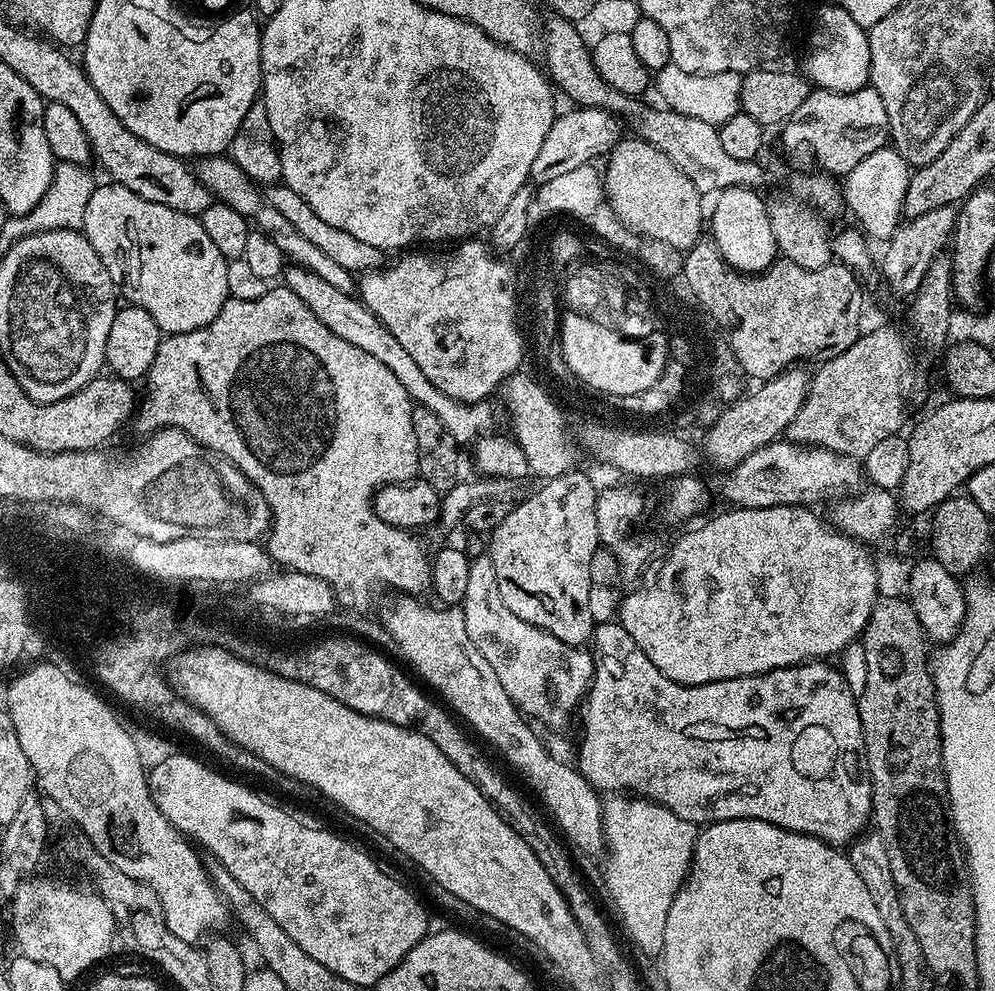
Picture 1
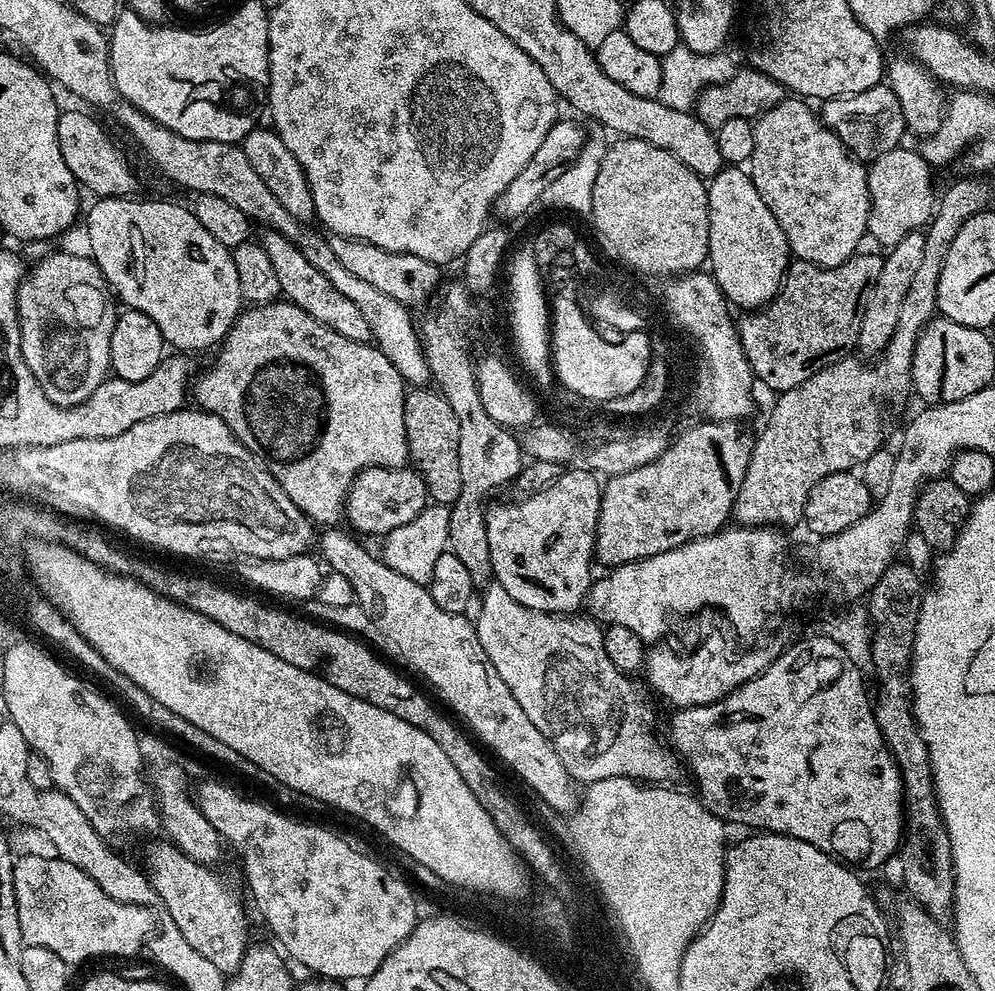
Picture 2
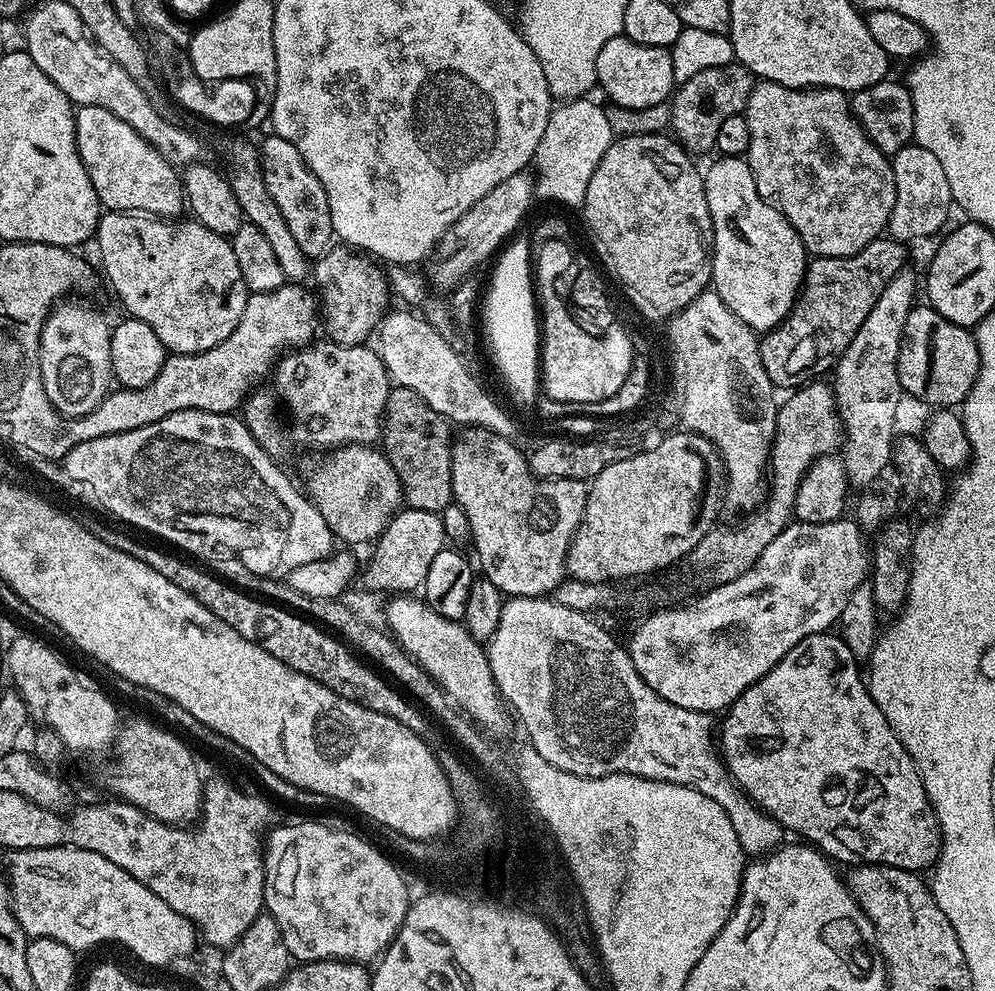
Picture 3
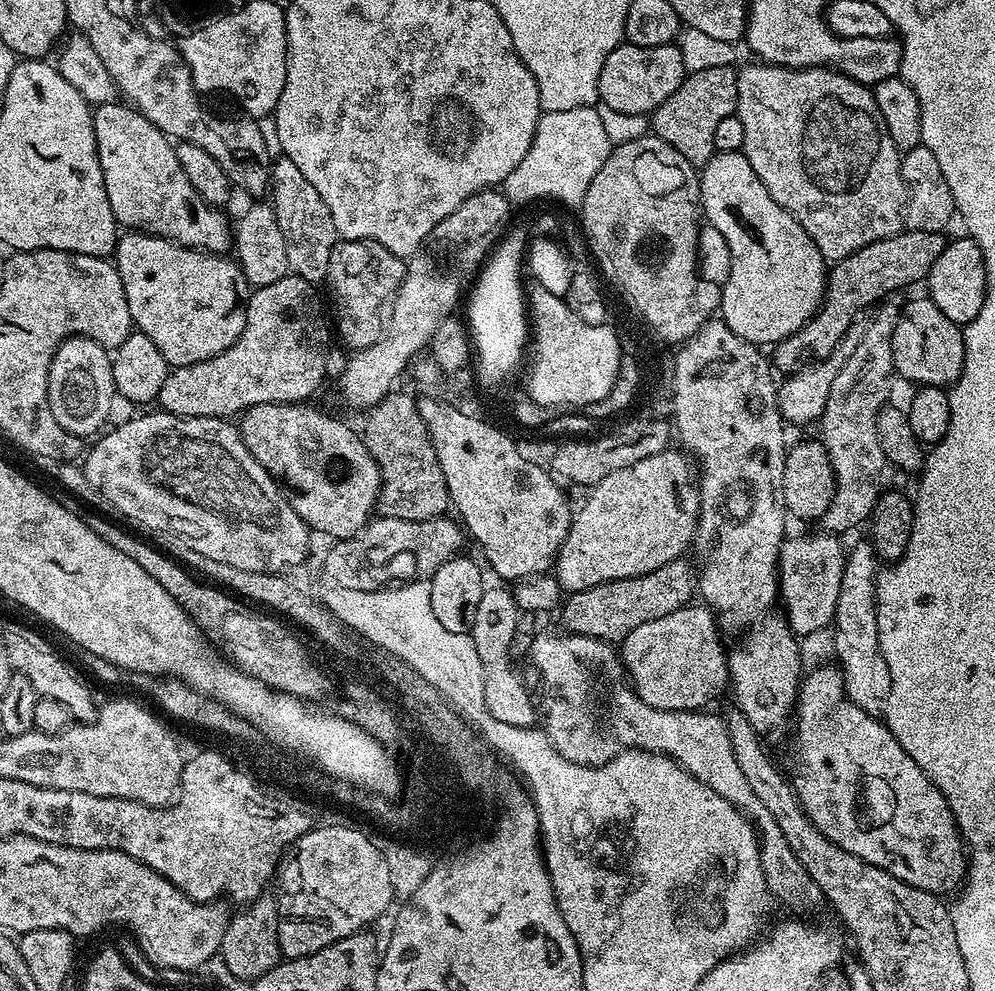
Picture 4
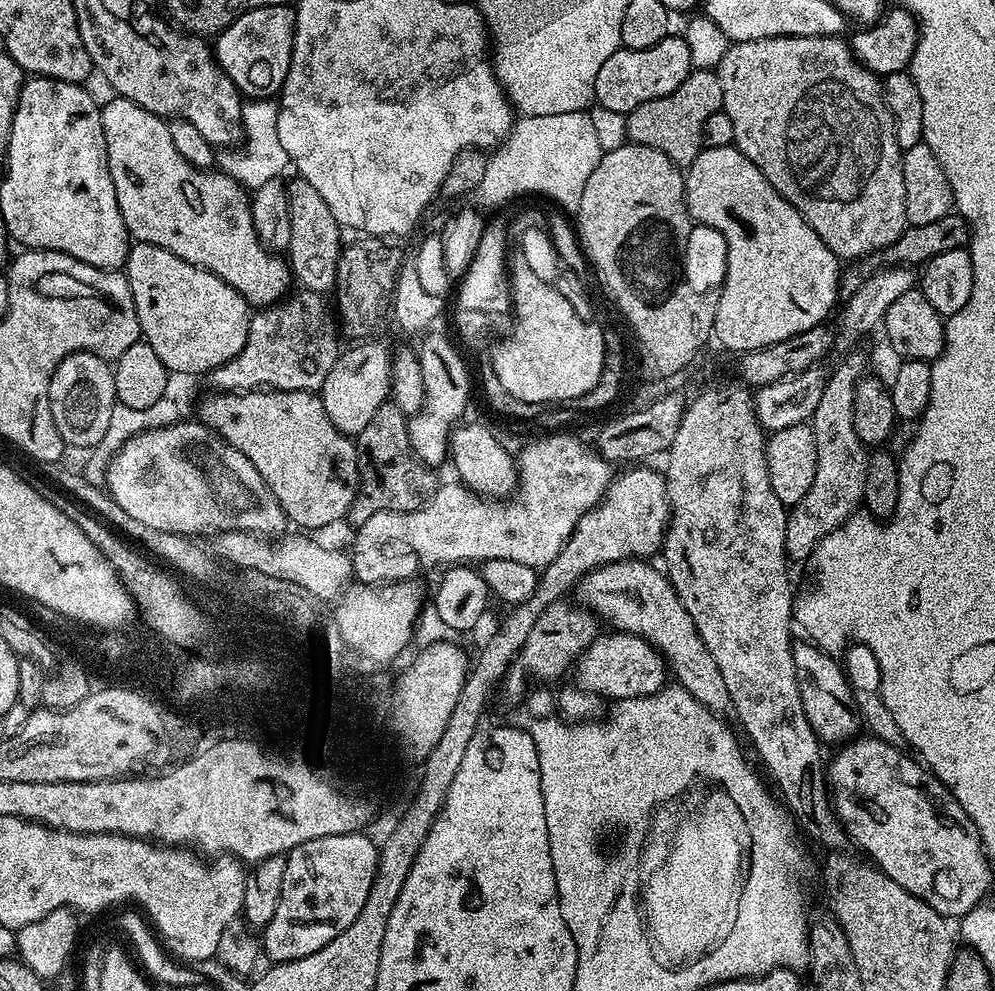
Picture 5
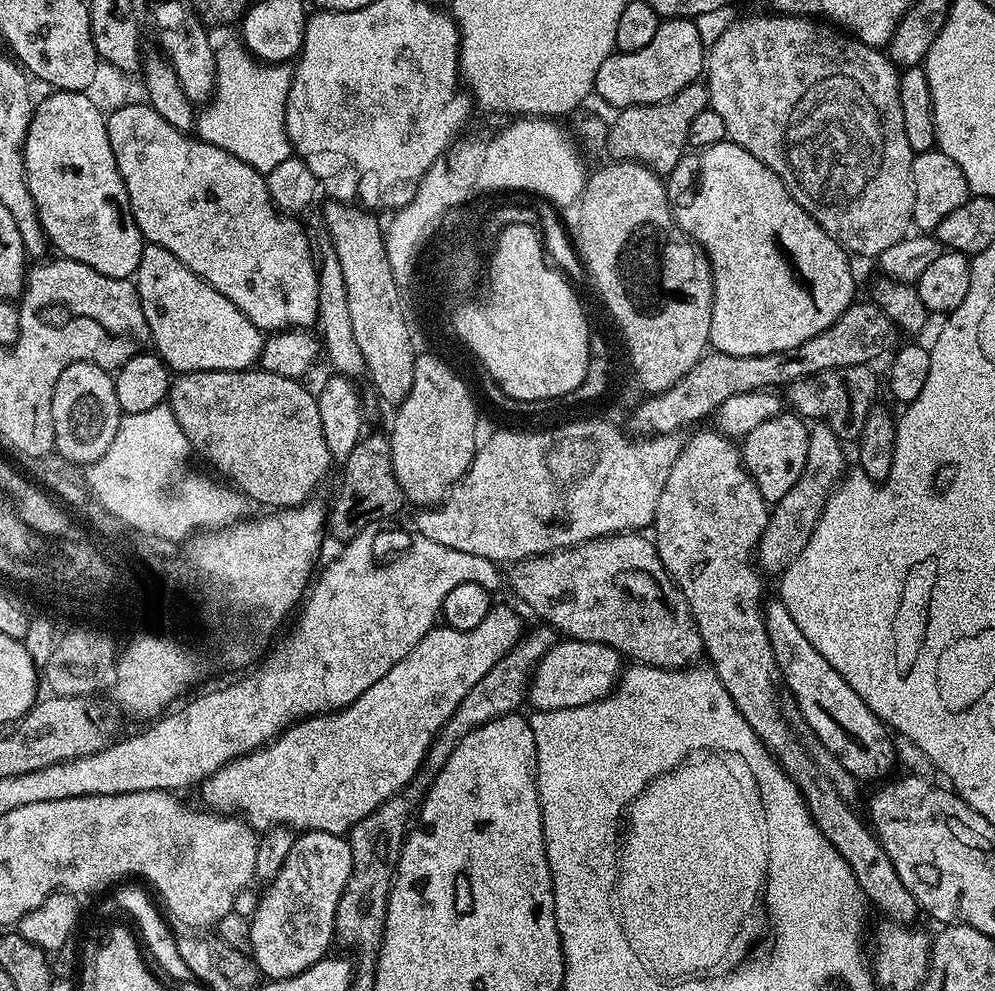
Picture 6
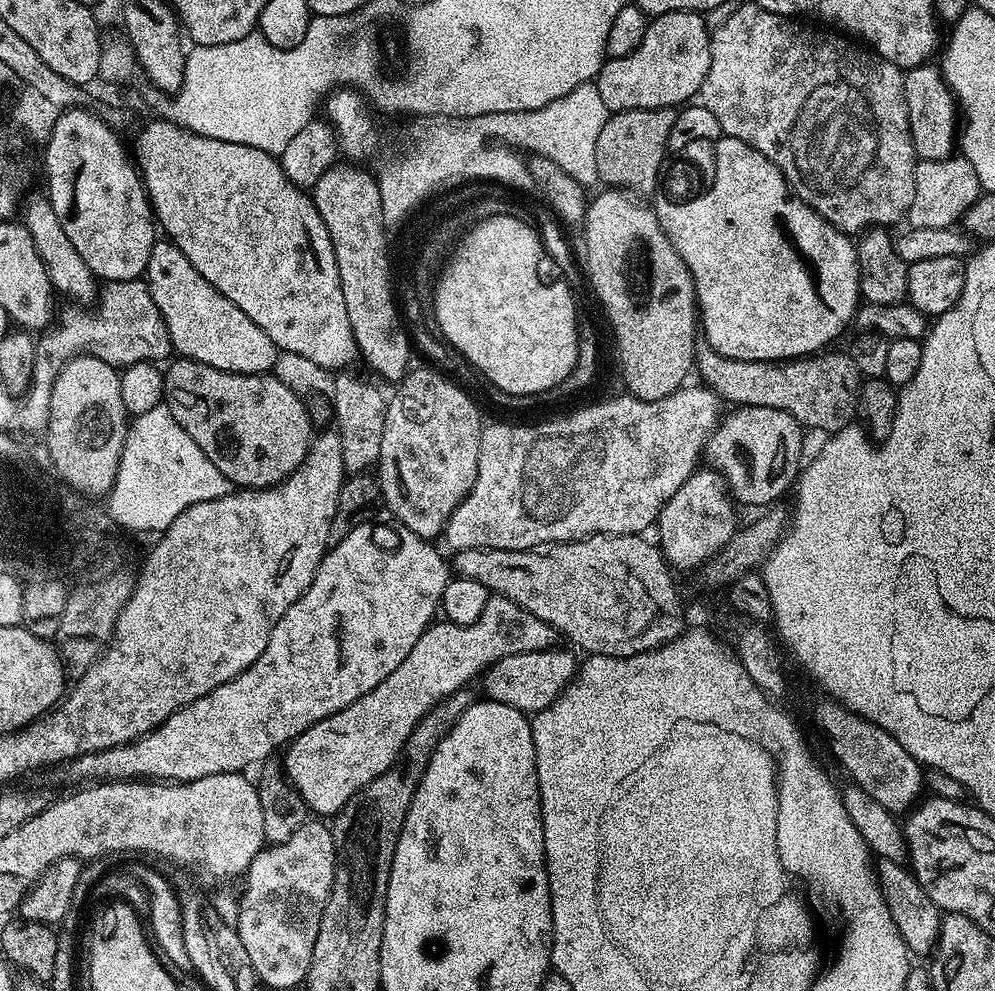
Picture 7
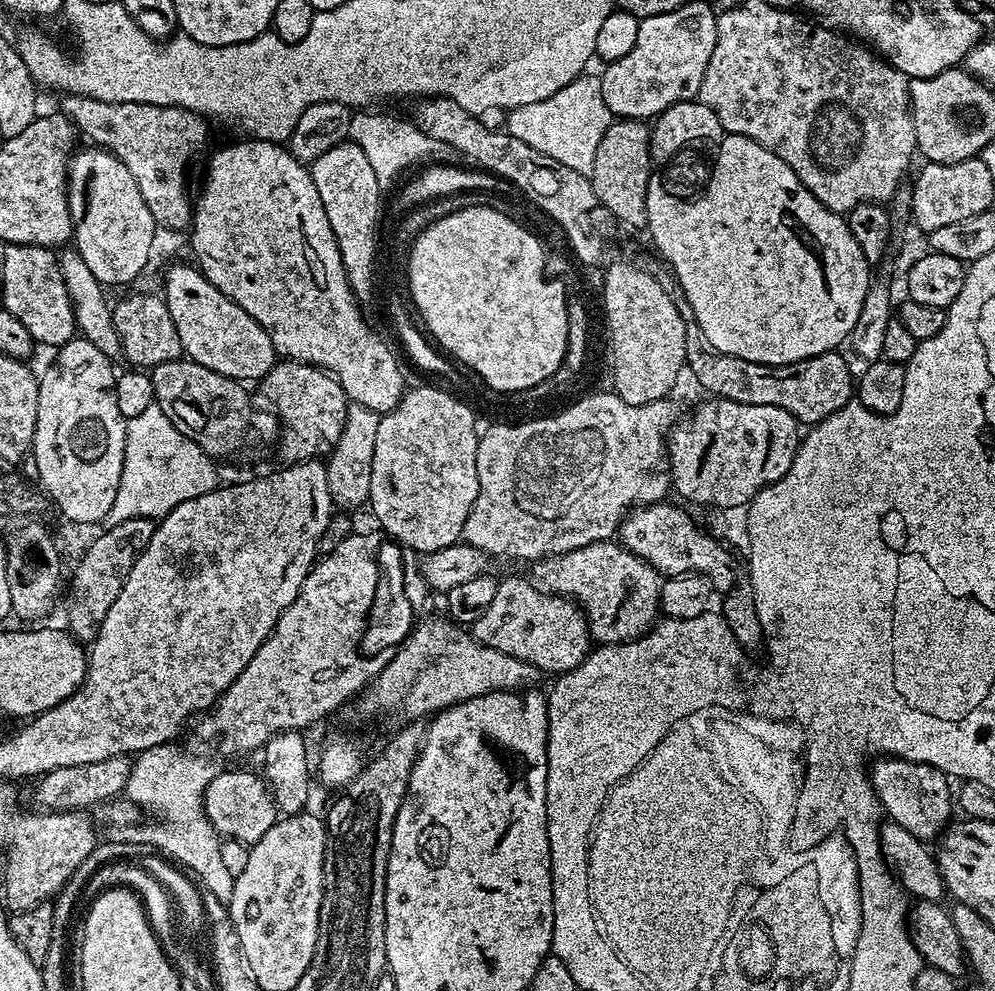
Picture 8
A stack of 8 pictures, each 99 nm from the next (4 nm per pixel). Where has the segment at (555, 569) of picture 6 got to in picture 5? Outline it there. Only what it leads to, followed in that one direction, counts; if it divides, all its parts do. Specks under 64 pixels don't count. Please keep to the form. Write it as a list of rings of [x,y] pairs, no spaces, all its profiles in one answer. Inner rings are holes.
[[[644,558],[619,560],[604,568],[593,568],[592,571],[587,572],[580,579],[579,584],[575,586],[574,592],[580,595],[578,597],[579,603],[589,612],[595,614],[605,625],[612,624],[608,626],[611,626],[615,631],[642,638],[651,648],[655,648],[664,657],[667,667],[674,675],[674,680],[676,676],[675,683],[679,687],[686,689],[694,698],[698,698],[717,716],[731,717],[734,711],[730,693],[726,690],[725,679],[722,678],[713,655],[706,650],[706,642],[702,642],[702,638],[694,626],[694,618],[690,618],[686,606],[682,606],[682,602],[675,590],[672,589],[667,575],[657,565],[656,568],[652,562]]]

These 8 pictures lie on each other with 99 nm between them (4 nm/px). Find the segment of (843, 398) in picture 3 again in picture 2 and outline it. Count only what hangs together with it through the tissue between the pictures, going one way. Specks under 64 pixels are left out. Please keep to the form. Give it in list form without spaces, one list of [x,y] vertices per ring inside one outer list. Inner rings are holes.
[[[923,231],[911,232],[906,234],[906,238],[902,238],[902,242],[887,249],[882,270],[878,278],[872,281],[862,301],[860,333],[856,339],[856,344],[862,351],[882,353],[891,335],[894,334],[895,327],[898,325],[898,314],[901,313],[902,298],[910,287],[914,270],[917,270],[921,264],[924,235]]]

